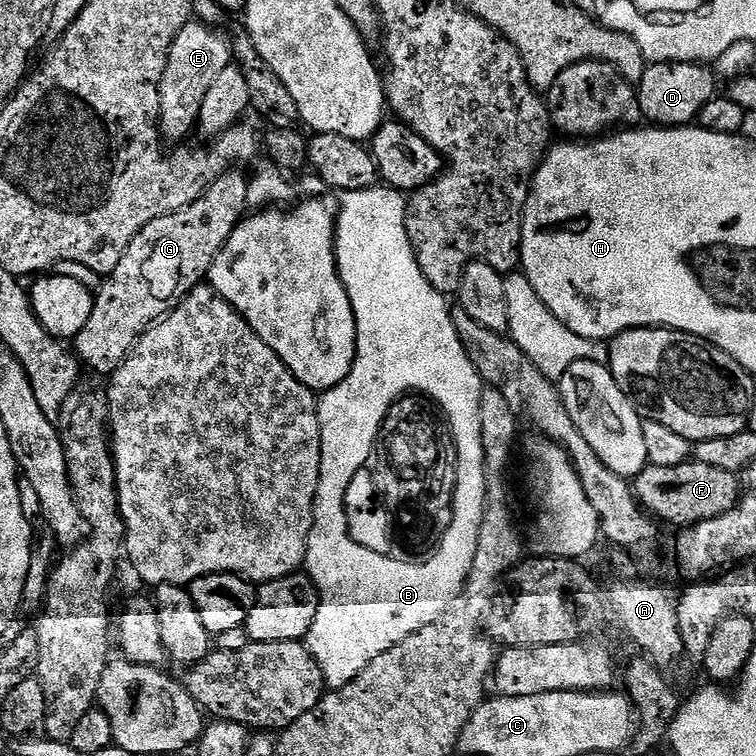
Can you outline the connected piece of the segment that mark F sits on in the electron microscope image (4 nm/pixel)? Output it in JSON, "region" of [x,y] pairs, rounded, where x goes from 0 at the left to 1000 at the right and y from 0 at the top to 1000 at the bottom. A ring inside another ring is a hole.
{"region":[[[919,611],[897,616],[858,614],[839,631],[839,649],[841,663],[858,683],[874,694],[896,693],[896,700],[903,701],[971,675],[981,660],[981,635],[966,622],[948,622],[946,616]]]}

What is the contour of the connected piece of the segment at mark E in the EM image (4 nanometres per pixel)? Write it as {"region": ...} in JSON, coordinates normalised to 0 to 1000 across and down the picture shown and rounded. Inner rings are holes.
{"region":[[[250,29],[235,40],[235,50],[230,50],[230,61],[225,61],[220,93],[212,110],[212,177],[218,187],[247,187],[243,184],[261,168],[263,147],[278,114],[288,98],[308,83],[303,49],[290,48],[288,42],[284,36]]]}

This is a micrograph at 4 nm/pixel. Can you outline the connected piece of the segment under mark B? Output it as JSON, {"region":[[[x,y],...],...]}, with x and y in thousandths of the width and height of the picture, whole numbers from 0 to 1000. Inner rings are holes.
{"region":[[[499,246],[496,249],[485,249],[484,251],[468,251],[467,254],[454,255],[448,261],[448,265],[450,275],[447,270],[447,284],[444,288],[444,351],[450,358],[452,378],[458,381],[458,389],[463,394],[463,405],[468,410],[468,421],[471,422],[471,472],[468,474],[468,484],[463,489],[460,499],[452,505],[447,505],[447,511],[442,511],[437,516],[427,519],[421,529],[423,631],[421,632],[421,648],[415,659],[413,700],[407,708],[407,726],[402,734],[402,751],[405,753],[405,761],[411,765],[419,783],[423,784],[423,800],[418,808],[415,823],[407,835],[405,851],[410,865],[421,876],[421,881],[429,889],[430,896],[455,894],[454,897],[470,897],[480,889],[484,880],[495,876],[495,870],[500,870],[508,862],[513,862],[521,853],[530,852],[542,839],[548,839],[553,833],[558,833],[563,828],[573,825],[585,811],[591,810],[593,800],[597,799],[598,794],[614,782],[614,775],[619,770],[619,761],[624,757],[627,733],[632,728],[632,709],[638,701],[640,673],[646,669],[647,627],[640,615],[638,553],[635,552],[635,522],[642,509],[635,501],[632,489],[627,489],[627,484],[622,479],[622,474],[606,447],[606,437],[601,437],[595,402],[587,398],[591,397],[589,388],[574,384],[574,378],[569,378],[569,373],[563,373],[563,368],[553,352],[550,337],[548,336],[545,321],[537,304],[540,266],[536,255],[526,254],[524,250],[512,246]],[[548,511],[550,513],[566,513],[567,520],[571,520],[574,524],[582,524],[582,529],[587,529],[587,540],[593,540],[593,545],[598,545],[598,561],[603,561],[603,578],[608,582],[608,643],[607,651],[603,651],[603,693],[598,693],[598,704],[593,704],[590,722],[586,724],[586,729],[582,730],[579,738],[558,749],[541,749],[517,745],[513,741],[503,741],[503,735],[492,735],[492,730],[472,725],[471,720],[455,714],[455,677],[450,677],[450,661],[455,661],[455,640],[460,640],[460,630],[466,630],[466,624],[471,624],[471,614],[476,614],[476,608],[481,608],[481,603],[487,598],[487,587],[492,587],[492,577],[497,577],[497,561],[503,561],[503,550],[508,549],[508,540],[513,540],[513,529],[519,529],[519,525],[524,524],[525,519],[532,519],[534,513],[545,513]]]}

